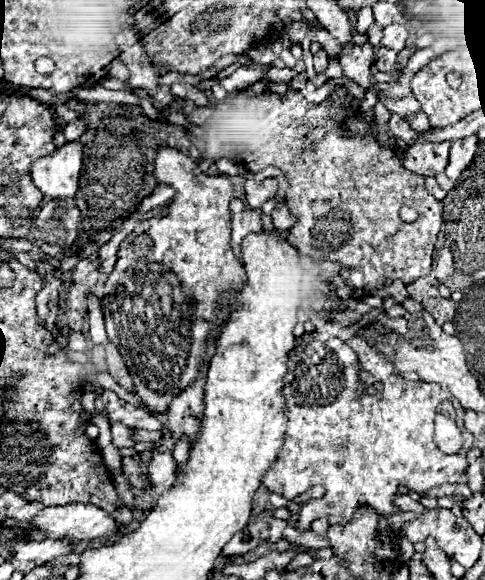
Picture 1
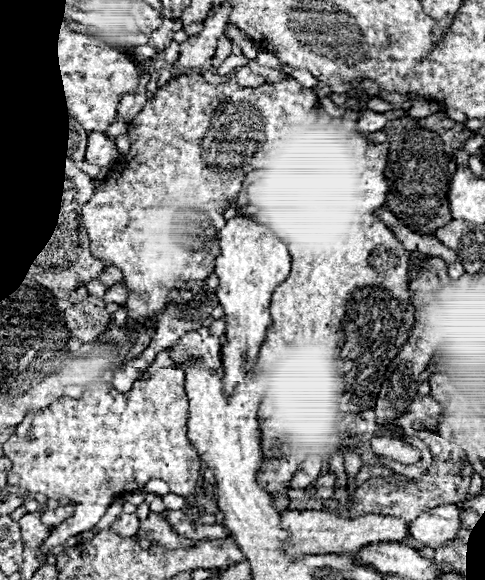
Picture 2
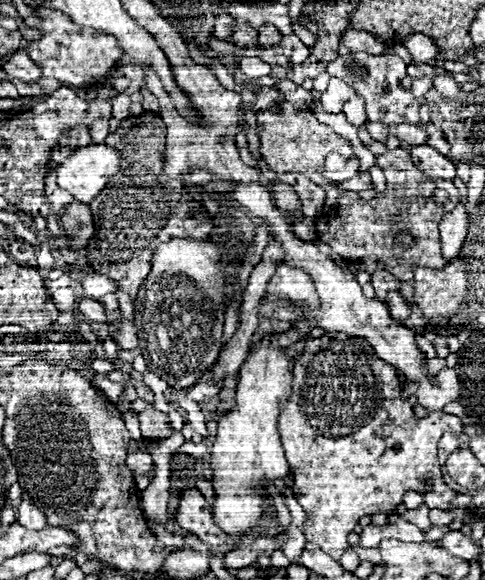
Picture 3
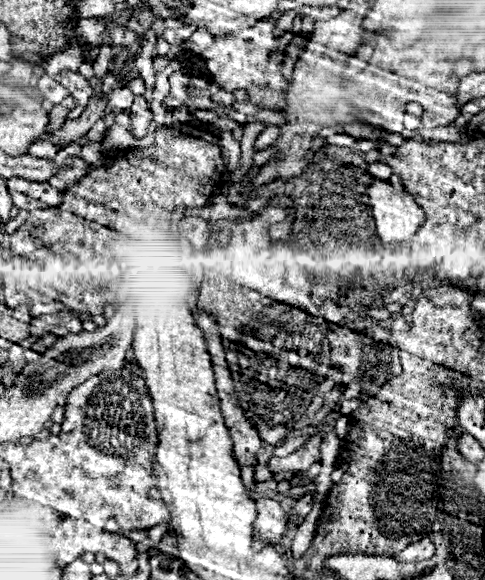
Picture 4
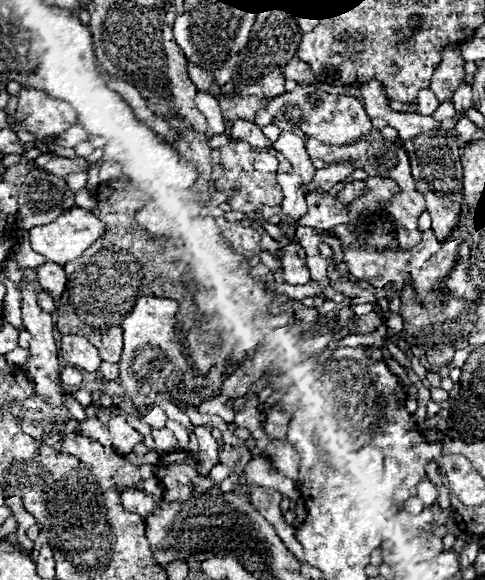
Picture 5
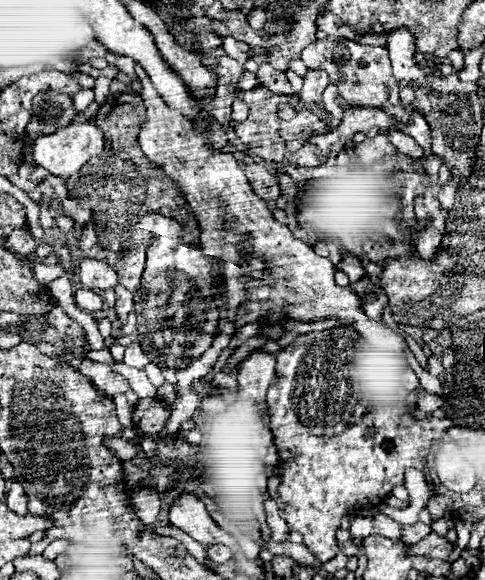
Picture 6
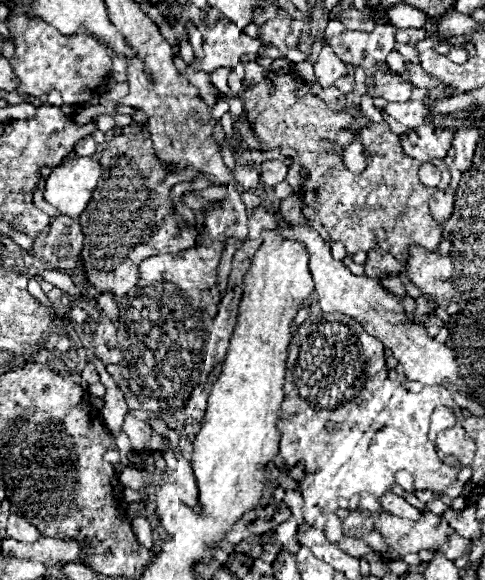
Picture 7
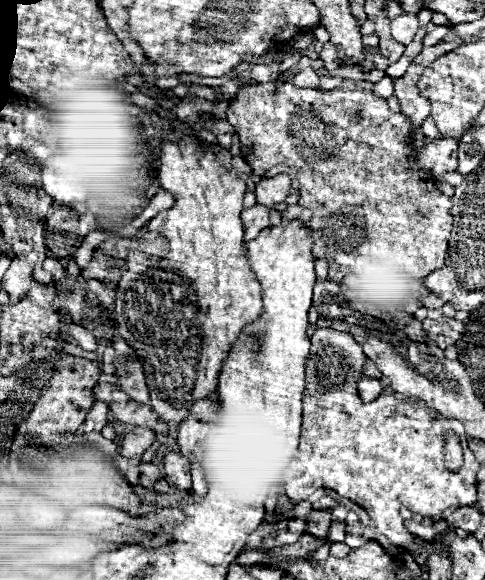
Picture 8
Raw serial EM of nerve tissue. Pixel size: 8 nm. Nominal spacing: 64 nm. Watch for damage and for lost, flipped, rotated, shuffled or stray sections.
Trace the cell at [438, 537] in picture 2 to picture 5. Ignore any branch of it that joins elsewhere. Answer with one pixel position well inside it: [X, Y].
[46, 563]

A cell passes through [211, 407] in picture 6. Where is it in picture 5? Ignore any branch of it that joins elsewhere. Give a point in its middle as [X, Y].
[237, 457]

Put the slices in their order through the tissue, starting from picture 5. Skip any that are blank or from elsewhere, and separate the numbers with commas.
5, 6, 3, 7, 4, 1, 8, 2

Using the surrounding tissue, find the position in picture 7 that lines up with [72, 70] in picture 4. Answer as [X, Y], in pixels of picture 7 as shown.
[394, 15]

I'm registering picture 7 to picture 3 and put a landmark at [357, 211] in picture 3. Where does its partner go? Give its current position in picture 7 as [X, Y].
[346, 188]

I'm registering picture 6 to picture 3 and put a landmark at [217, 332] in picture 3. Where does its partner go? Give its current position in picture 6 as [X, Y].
[212, 323]

